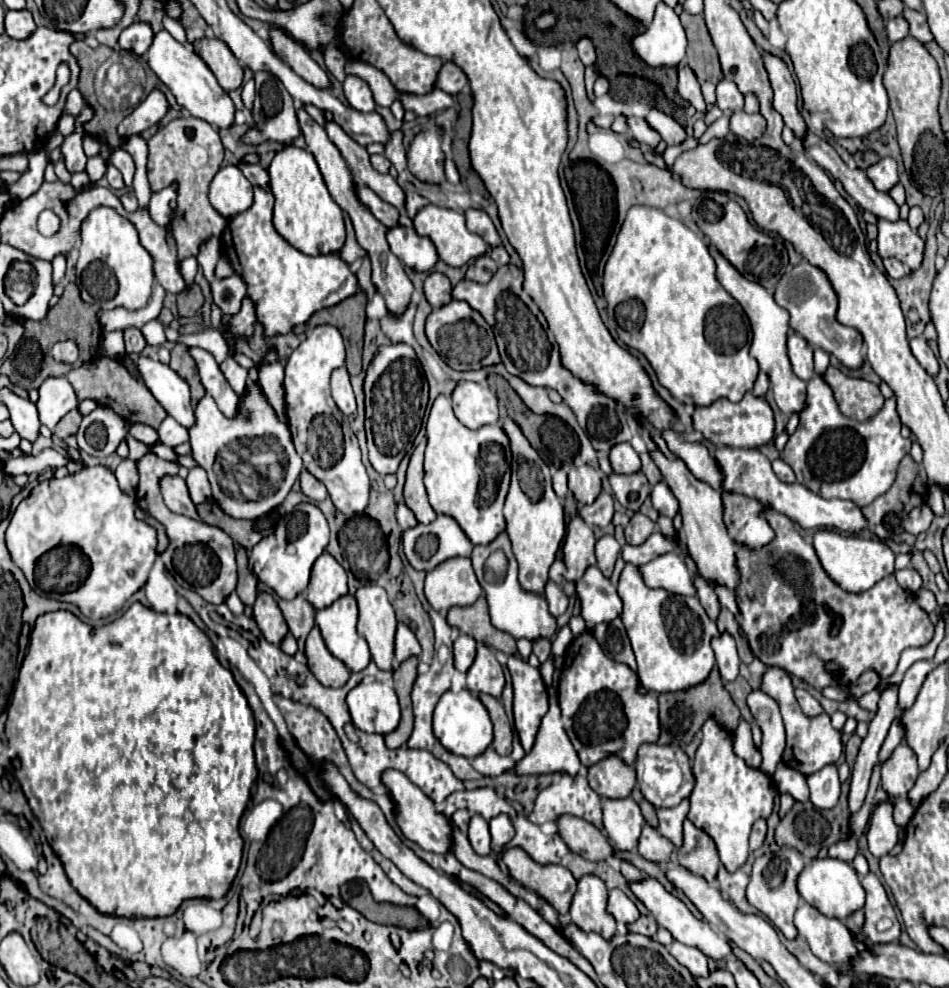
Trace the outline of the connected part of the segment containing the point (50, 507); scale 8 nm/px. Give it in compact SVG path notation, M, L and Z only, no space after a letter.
M83 466L83 470L61 480L51 478L35 486L17 506L7 528L7 548L31 588L35 588L33 570L37 560L57 546L81 548L83 556L91 562L91 570L77 590L65 594L51 592L49 596L74 604L83 616L99 620L119 612L147 582L149 570L157 558L157 532L147 522L135 518L135 500L121 492L113 472L105 466Z

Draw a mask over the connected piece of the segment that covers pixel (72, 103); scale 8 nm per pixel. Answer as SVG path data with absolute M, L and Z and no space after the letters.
M75 88L75 90L71 90L69 96L67 96L67 104L65 104L65 110L63 110L63 112L65 112L65 114L73 114L73 116L77 116L77 114L81 112L83 104L85 104L83 94Z

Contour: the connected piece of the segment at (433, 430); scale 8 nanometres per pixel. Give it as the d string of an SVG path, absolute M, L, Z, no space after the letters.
M439 396L431 408L429 420L427 420L427 450L425 450L425 488L429 494L429 502L433 506L433 510L437 514L445 514L451 516L459 522L459 526L463 528L463 532L469 536L469 540L473 544L489 544L493 542L503 530L505 530L505 518L503 518L503 500L505 496L497 496L497 500L491 506L479 506L477 502L477 488L479 488L479 466L477 466L477 456L481 450L483 442L501 442L505 438L505 446L509 446L509 438L505 436L505 430L499 424L491 424L491 426L483 426L479 430L469 430L465 428L453 408L451 408L451 400L447 396Z

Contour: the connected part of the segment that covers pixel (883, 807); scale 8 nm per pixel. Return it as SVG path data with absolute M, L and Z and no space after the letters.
M881 802L875 808L869 830L867 830L867 840L869 840L871 854L877 858L885 856L899 842L899 826L893 822L891 802L885 802L885 804Z

